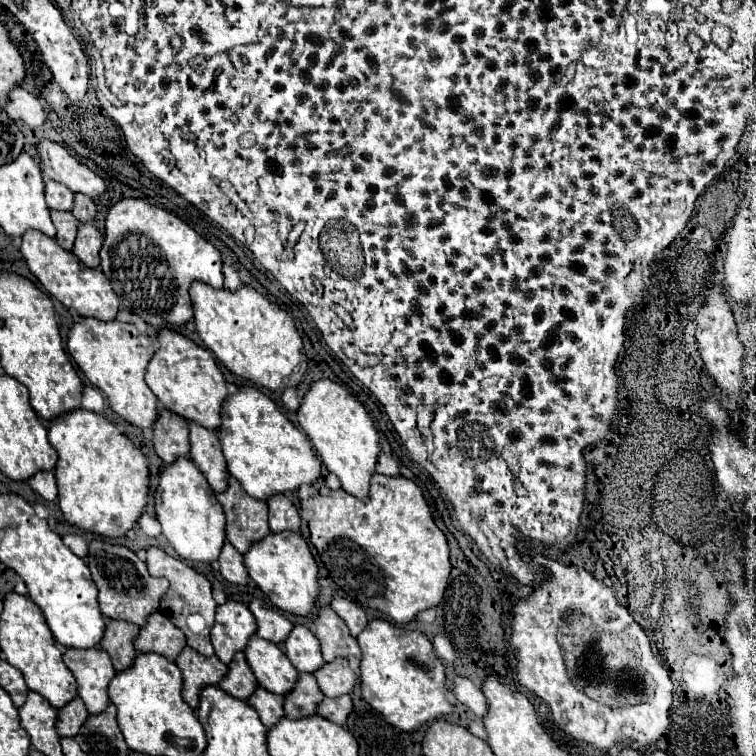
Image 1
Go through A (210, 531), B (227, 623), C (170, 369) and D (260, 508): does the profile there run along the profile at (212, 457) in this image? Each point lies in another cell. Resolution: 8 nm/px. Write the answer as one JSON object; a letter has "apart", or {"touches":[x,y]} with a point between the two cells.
{"A":{"touches":[202,473]},"B":"apart","C":{"touches":[200,424]},"D":{"touches":[226,485]}}

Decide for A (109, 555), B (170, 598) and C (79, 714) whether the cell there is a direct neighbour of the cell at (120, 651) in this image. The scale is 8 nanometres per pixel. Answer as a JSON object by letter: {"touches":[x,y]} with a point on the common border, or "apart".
{"A":{"touches":[123,620]},"B":"apart","C":"apart"}

